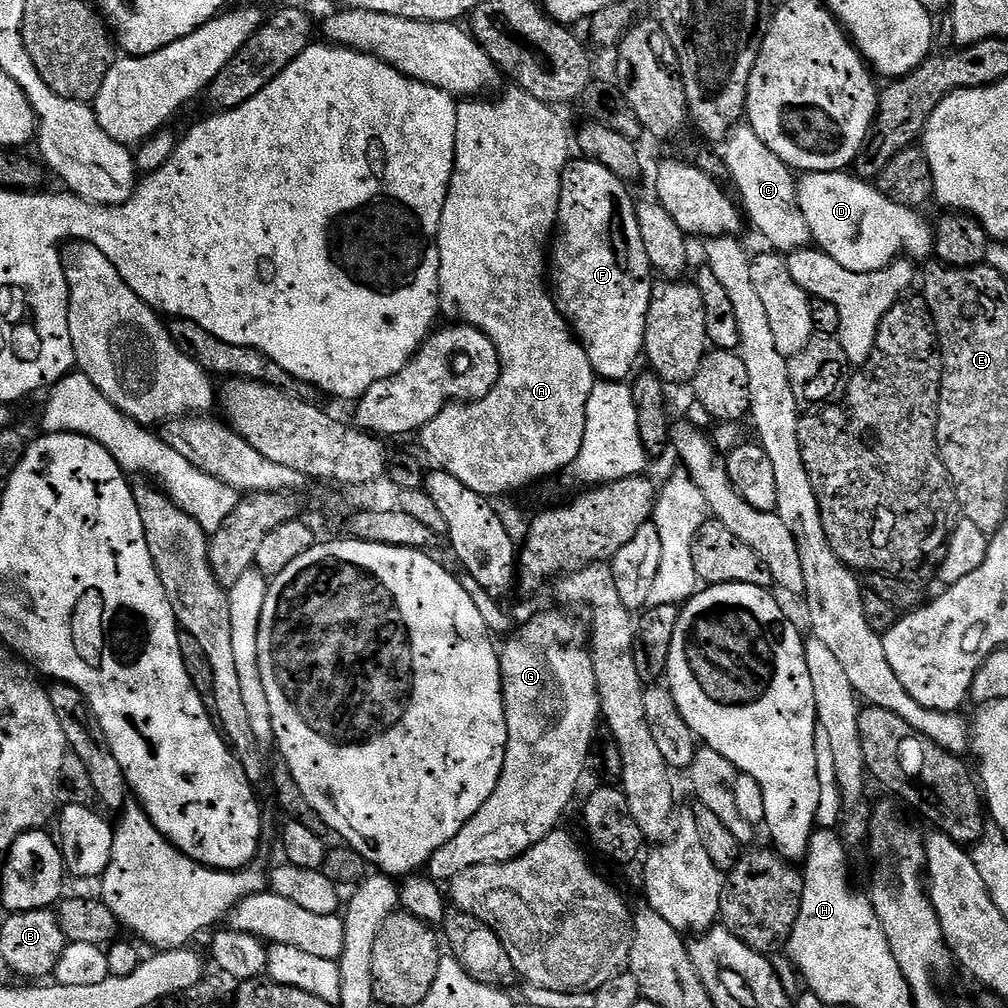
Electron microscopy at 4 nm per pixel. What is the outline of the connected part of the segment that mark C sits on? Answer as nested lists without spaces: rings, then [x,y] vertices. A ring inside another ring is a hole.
[[[737,126],[728,133],[728,139],[723,141],[722,159],[728,167],[730,180],[736,183],[740,191],[739,203],[743,215],[769,240],[771,247],[777,253],[796,252],[799,248],[809,247],[813,243],[810,226],[806,226],[806,218],[802,218],[802,210],[796,197],[797,177],[793,169],[783,164],[767,146],[747,126]]]

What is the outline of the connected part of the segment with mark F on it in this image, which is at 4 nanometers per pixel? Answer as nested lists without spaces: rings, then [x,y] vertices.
[[[573,159],[560,183],[558,235],[550,256],[550,291],[556,308],[584,345],[593,372],[604,382],[624,382],[633,375],[632,367],[644,351],[646,314],[654,283],[652,263],[646,258],[646,246],[642,246],[642,230],[638,230],[637,201],[632,200],[628,188],[606,166],[598,166],[593,160]]]

